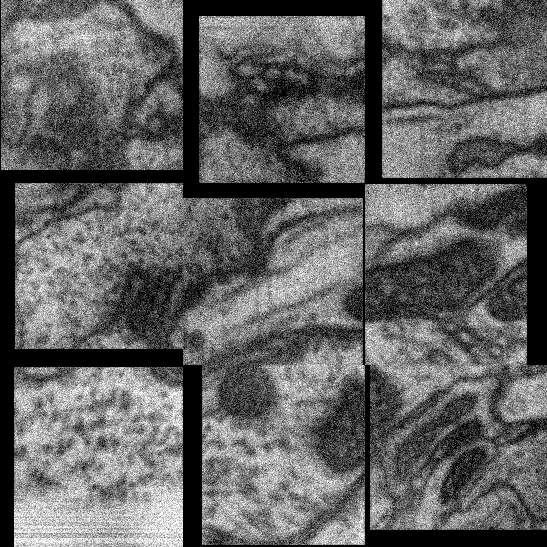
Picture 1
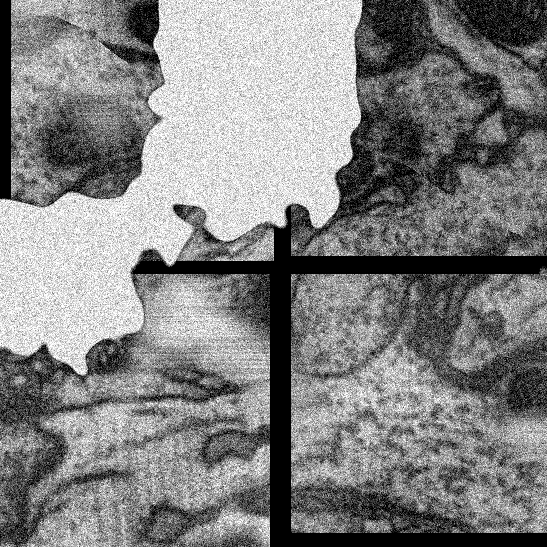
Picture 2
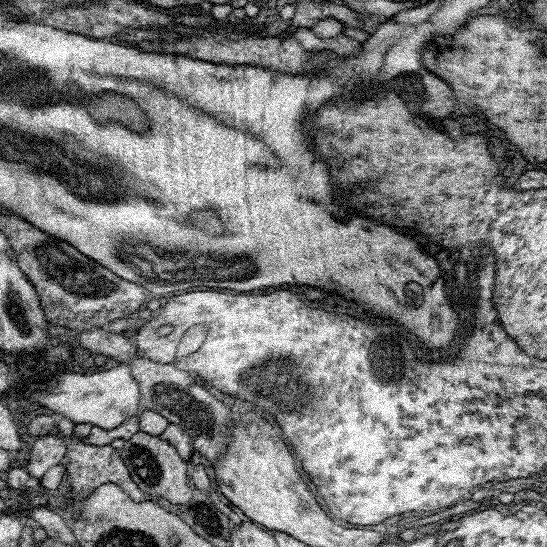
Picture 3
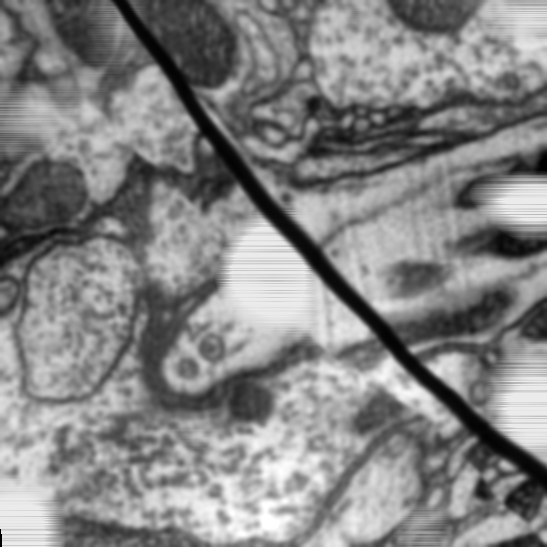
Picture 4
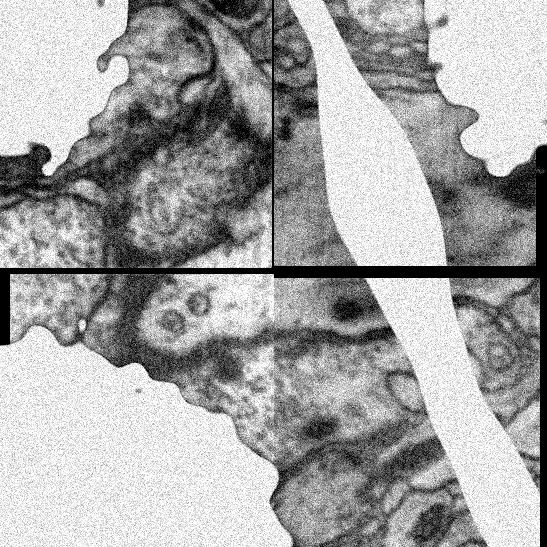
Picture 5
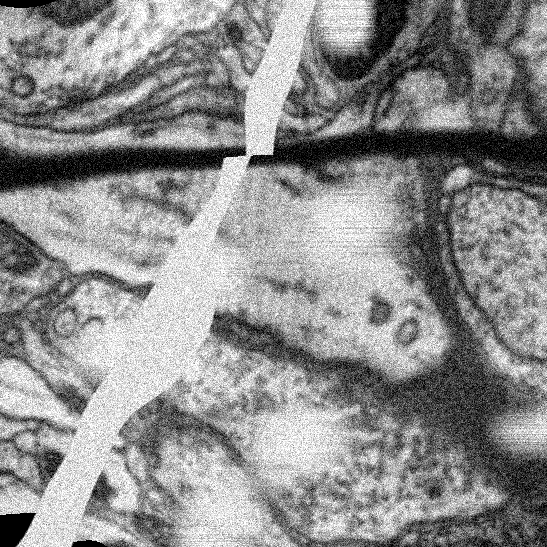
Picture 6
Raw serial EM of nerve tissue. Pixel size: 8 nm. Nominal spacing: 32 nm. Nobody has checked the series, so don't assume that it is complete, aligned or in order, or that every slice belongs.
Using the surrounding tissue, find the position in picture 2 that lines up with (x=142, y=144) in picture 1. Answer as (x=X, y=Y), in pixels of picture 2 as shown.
(x=470, y=165)

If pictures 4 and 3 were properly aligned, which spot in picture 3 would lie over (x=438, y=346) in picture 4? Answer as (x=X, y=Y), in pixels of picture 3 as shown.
(x=207, y=286)

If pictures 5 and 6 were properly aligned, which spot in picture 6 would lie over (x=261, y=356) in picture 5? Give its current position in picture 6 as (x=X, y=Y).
(x=301, y=372)

